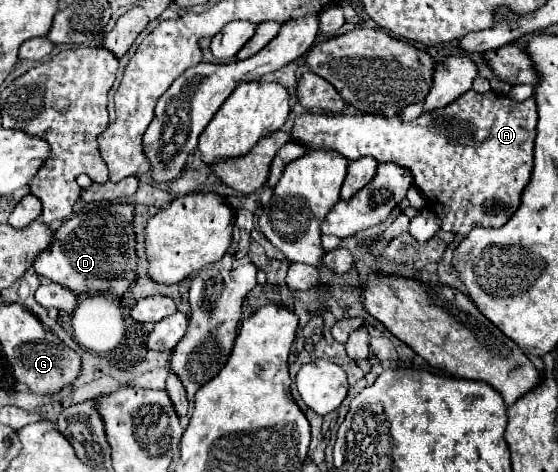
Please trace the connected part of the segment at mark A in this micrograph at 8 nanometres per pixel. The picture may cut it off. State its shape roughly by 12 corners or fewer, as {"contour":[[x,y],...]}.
{"contour":[[469,90],[411,122],[295,118],[291,140],[411,170],[441,230],[501,228],[535,98]]}

